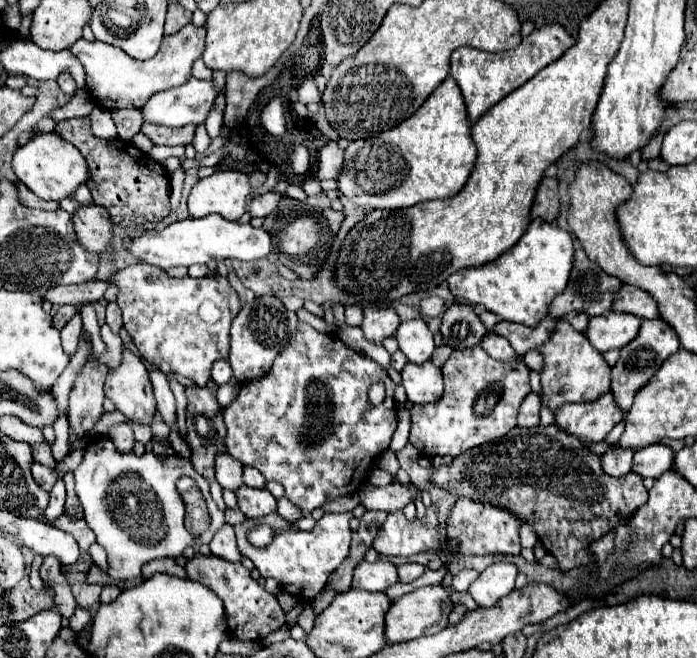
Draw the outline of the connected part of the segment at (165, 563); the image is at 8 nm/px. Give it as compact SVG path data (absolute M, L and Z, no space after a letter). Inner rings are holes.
M166 557L166 559L156 559L150 561L142 567L144 577L150 577L154 573L168 573L168 575L178 575L178 577L186 577L186 569L182 565L178 565L174 559Z

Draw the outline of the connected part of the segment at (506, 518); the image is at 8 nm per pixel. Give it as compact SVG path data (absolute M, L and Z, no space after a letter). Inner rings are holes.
M458 499L454 507L448 511L446 529L448 537L454 537L460 541L458 551L462 555L488 555L488 553L504 553L504 555L518 555L520 553L520 527L524 521L518 521L508 509L498 509L496 505L486 505L480 501L470 499Z

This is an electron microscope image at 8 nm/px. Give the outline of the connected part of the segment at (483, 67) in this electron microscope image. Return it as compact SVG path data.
M550 23L540 29L534 29L528 37L522 37L522 43L512 51L502 53L486 53L478 51L474 47L458 47L452 53L450 63L450 75L456 79L464 101L470 123L478 121L490 107L494 107L498 101L502 101L506 95L528 83L540 69L554 63L566 49L570 49L576 41L564 31L562 25Z

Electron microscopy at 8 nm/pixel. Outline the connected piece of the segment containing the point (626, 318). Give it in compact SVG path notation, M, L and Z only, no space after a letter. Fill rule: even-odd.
M610 311L606 315L590 317L588 329L586 329L586 337L590 339L590 343L600 353L604 353L604 351L622 349L624 345L628 345L638 335L640 319L634 317L632 313Z

